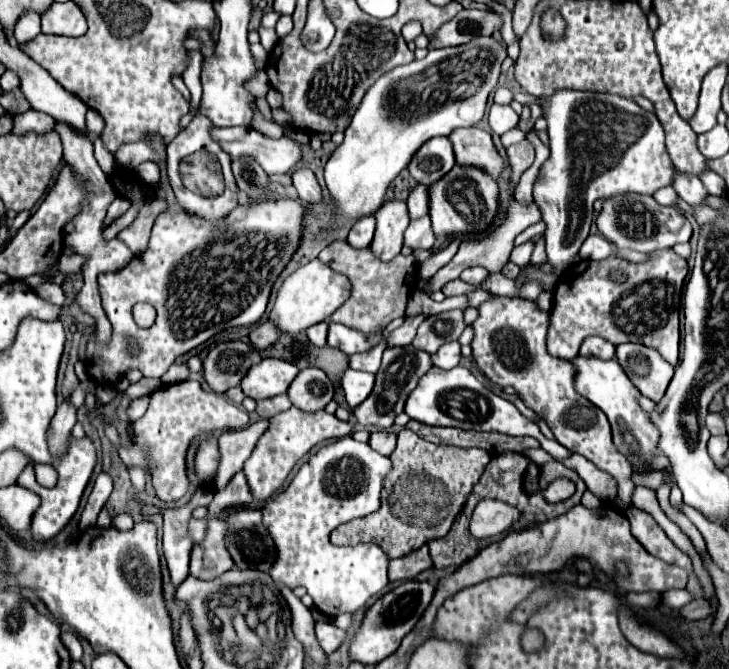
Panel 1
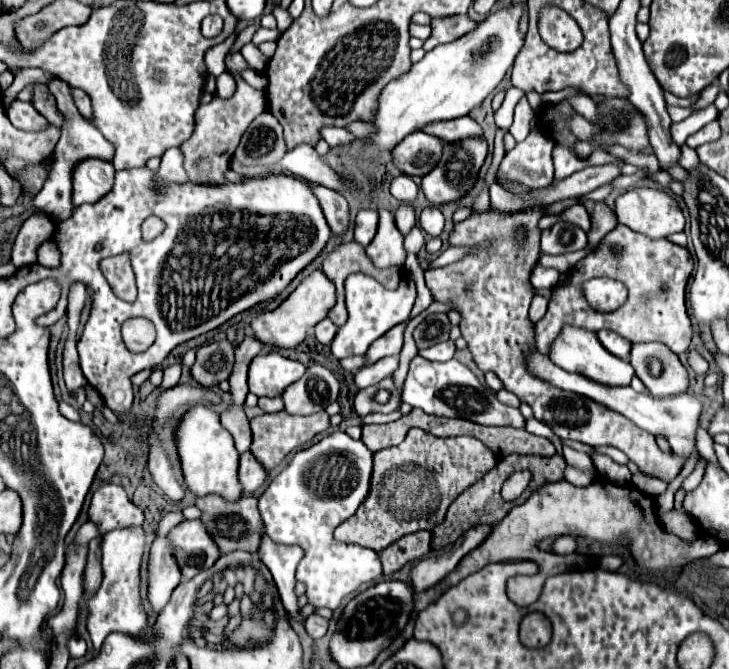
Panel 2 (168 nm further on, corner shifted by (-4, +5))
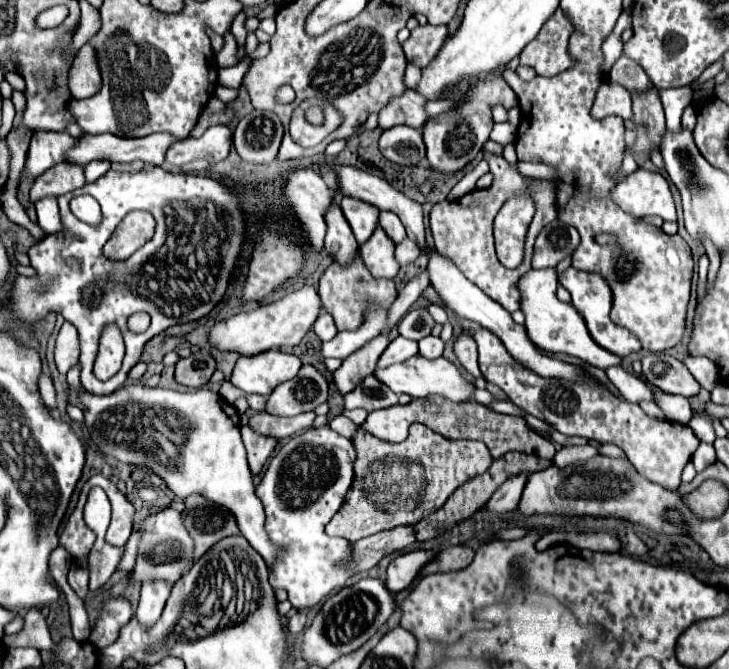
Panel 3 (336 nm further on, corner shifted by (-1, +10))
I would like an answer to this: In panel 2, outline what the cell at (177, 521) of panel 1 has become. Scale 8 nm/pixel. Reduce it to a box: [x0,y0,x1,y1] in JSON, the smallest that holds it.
[148,536,182,614]

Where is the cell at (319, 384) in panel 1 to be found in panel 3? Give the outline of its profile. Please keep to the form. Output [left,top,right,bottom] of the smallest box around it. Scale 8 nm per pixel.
[267,365,327,417]

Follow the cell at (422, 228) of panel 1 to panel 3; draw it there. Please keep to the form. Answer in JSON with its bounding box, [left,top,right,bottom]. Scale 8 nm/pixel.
[395,239,421,267]

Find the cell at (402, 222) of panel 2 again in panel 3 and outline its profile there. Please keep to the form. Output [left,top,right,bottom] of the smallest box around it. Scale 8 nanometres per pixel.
[379,211,407,243]

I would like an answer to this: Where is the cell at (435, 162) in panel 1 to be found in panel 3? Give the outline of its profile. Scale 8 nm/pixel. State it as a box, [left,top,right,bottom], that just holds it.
[379,125,425,165]

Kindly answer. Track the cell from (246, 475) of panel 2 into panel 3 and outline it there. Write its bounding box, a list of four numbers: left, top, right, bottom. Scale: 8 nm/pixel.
[241,427,277,475]

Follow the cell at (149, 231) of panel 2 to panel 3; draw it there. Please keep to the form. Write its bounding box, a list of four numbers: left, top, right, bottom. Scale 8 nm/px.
[103,211,155,259]

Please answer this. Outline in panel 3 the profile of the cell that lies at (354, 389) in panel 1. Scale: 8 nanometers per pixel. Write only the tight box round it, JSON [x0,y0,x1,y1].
[377,337,419,367]

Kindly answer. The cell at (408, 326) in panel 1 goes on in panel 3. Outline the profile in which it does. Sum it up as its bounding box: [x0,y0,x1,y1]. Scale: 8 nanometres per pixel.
[333,335,389,395]

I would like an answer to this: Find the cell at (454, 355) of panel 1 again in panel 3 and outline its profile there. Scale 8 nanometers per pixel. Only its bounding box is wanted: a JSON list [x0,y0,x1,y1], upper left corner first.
[419,337,443,359]

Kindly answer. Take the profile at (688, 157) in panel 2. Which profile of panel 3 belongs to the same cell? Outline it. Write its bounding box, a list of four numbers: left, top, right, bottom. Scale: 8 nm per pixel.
[661,86,693,133]

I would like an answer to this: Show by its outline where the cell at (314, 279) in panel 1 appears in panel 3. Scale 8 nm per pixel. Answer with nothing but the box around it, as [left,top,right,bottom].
[207,285,321,355]

